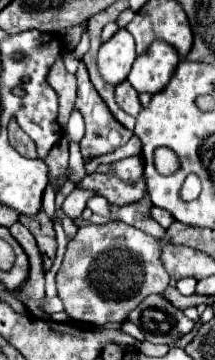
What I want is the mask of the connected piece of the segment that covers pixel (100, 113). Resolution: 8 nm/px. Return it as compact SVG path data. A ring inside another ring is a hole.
M84 63L78 65L76 79L78 79L76 109L82 113L86 123L86 135L80 141L80 151L82 151L82 157L88 161L92 157L106 155L118 149L120 145L124 145L132 137L132 131L122 127L112 117L106 103L90 83Z

